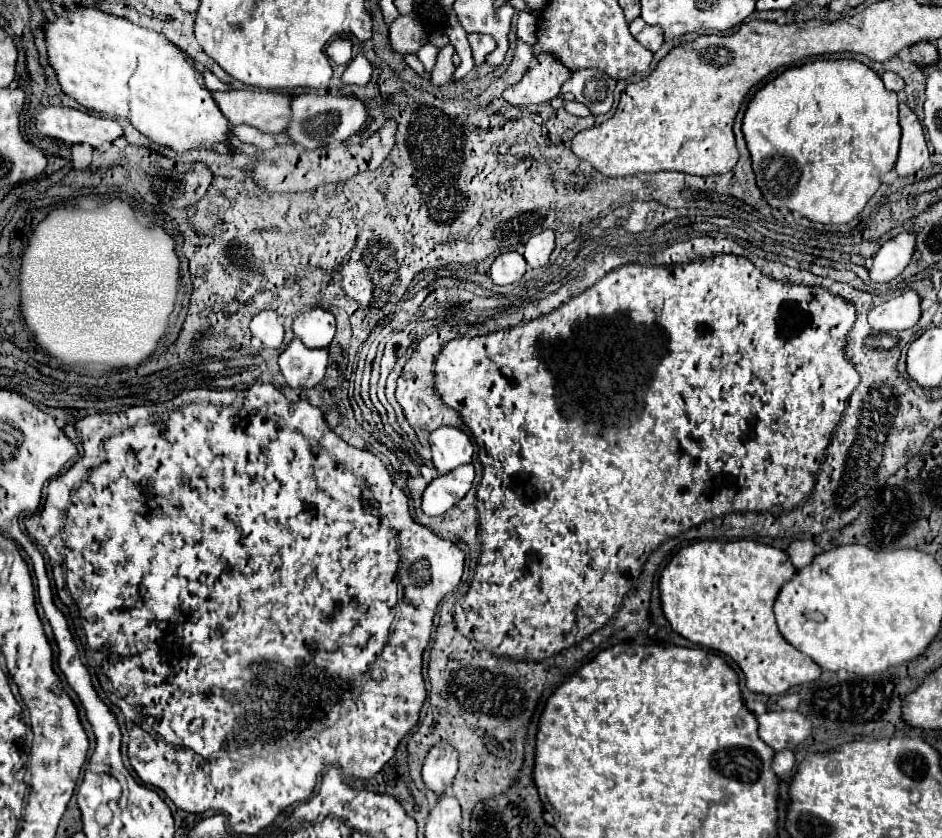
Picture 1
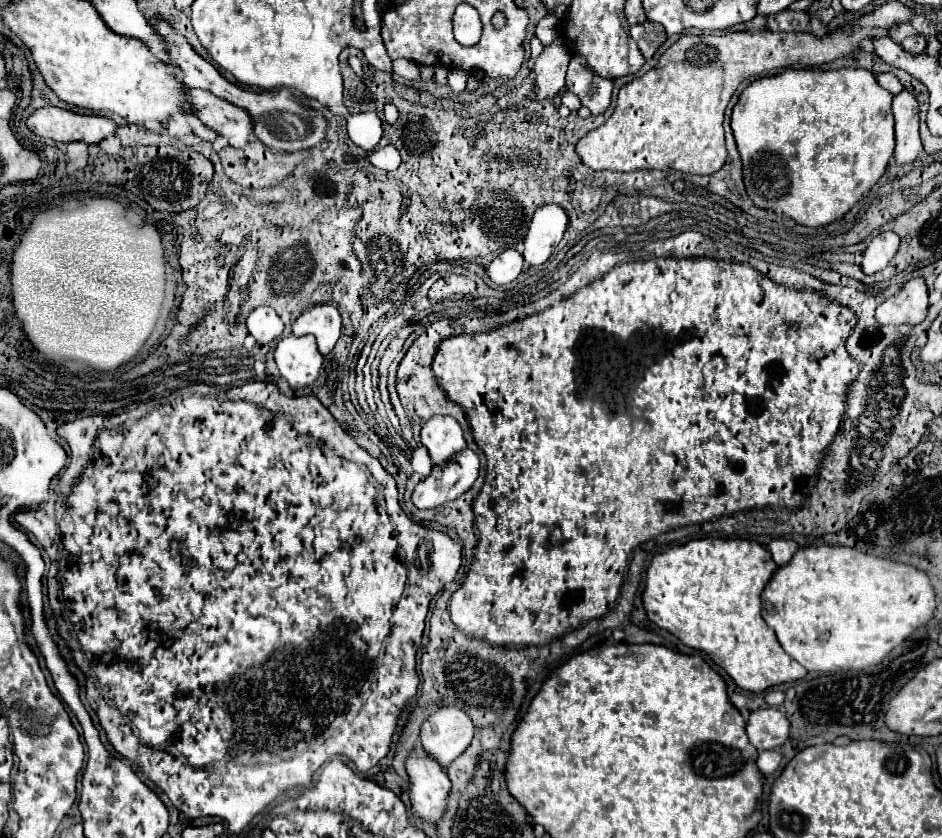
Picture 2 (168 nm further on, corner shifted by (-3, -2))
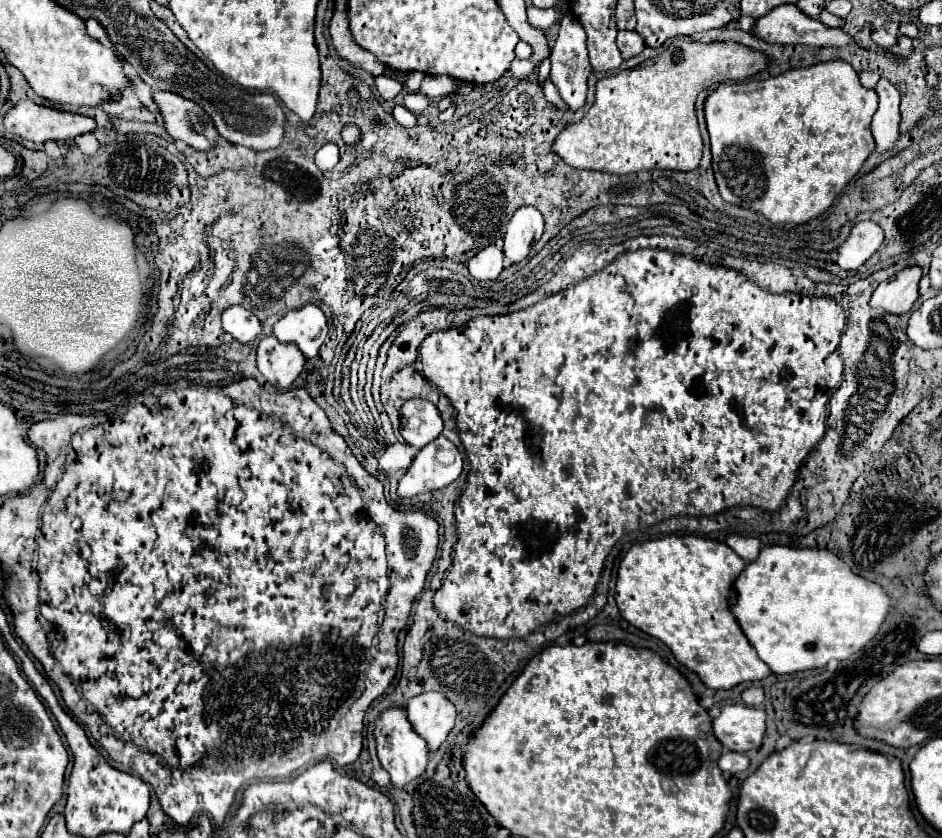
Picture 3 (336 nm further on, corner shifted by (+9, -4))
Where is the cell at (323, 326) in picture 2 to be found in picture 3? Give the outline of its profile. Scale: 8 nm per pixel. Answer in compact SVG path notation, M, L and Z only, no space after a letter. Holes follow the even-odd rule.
M304 305L302 309L286 313L280 321L274 323L274 335L280 343L294 341L304 357L316 357L320 345L328 333L326 315L318 305Z

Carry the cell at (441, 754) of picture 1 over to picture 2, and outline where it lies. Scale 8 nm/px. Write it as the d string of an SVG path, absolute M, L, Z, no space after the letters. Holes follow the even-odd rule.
M456 705L438 707L420 727L420 741L428 755L448 769L448 765L466 751L472 741L474 725Z

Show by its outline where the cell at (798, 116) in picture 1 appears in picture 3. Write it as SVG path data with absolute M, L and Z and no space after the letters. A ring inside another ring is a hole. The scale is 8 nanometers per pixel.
M826 61L826 63L806 67L806 69L790 69L782 75L776 75L776 77L770 77L770 79L764 79L764 81L720 85L706 99L704 113L706 113L706 123L708 123L708 131L710 131L710 143L712 143L714 175L716 175L716 183L718 183L722 199L732 203L732 205L750 207L750 209L762 213L772 223L808 223L810 219L818 217L820 213L824 213L832 205L832 201L844 191L848 181L858 175L864 161L876 149L876 143L874 143L874 137L872 137L872 131L870 131L870 121L872 121L872 115L876 113L876 109L878 109L876 93L870 91L870 89L864 89L860 85L858 73L846 61Z

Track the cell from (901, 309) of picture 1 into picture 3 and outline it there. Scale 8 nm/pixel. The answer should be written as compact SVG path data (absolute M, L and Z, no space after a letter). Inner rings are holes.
M908 267L890 277L888 281L880 283L878 289L872 293L870 305L876 309L884 309L892 315L904 315L912 309L914 301L918 299L918 281L922 277L920 267Z

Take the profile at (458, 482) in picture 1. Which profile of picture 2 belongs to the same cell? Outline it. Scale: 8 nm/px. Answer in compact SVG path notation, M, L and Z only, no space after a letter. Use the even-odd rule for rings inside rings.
M466 447L454 453L446 465L434 465L430 475L416 485L412 493L414 505L418 509L432 509L460 497L478 479L478 469L476 451Z

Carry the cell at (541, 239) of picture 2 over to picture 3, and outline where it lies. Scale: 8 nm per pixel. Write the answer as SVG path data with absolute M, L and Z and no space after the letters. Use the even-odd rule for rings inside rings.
M524 205L516 209L504 237L504 255L512 263L524 261L530 255L532 243L538 241L542 233L544 233L544 215L536 207Z

